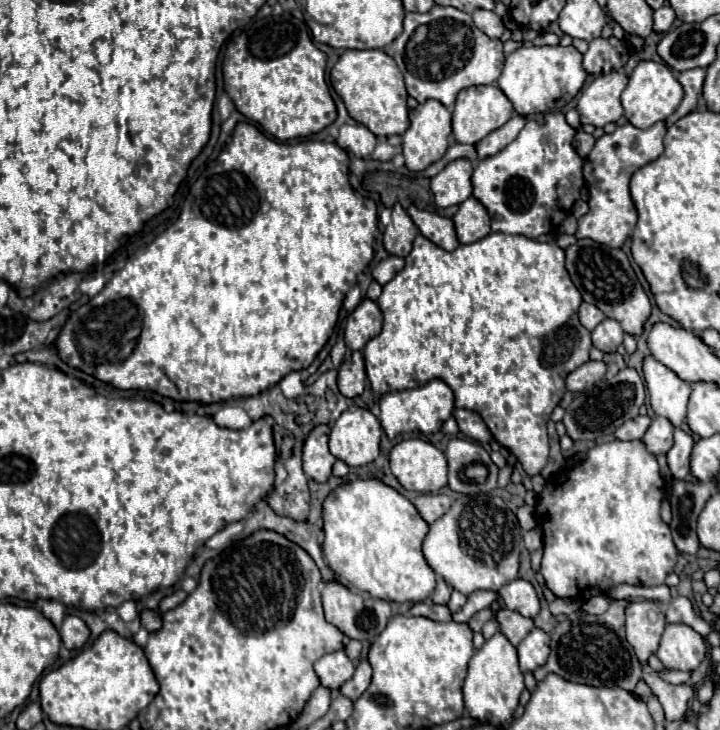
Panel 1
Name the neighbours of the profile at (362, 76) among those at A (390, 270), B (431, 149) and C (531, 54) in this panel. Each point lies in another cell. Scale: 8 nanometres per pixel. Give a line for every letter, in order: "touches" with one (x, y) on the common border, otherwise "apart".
A: apart
B: touches (408, 126)
C: apart

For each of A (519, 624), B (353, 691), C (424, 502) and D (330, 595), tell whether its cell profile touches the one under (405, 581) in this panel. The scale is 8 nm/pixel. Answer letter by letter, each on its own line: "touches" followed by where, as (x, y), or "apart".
A: apart
B: apart
C: touches (419, 514)
D: touches (363, 591)

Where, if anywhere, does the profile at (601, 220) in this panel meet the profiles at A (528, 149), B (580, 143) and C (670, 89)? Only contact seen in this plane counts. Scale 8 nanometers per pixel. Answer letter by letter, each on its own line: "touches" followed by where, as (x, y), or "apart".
A: touches (583, 175)
B: touches (591, 149)
C: touches (644, 128)

